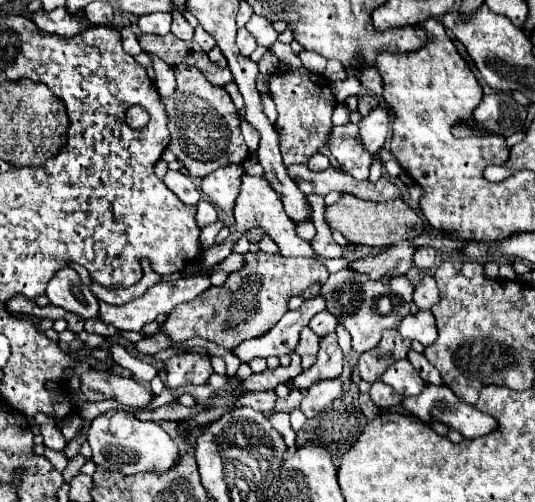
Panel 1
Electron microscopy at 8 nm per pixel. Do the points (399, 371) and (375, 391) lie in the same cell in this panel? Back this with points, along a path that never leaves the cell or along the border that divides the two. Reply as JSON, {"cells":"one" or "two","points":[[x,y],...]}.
{"cells":"two","points":[[380,381],[384,382],[384,384],[387,384],[388,386],[391,386],[394,390],[396,390],[398,394],[401,394],[405,397]]}

